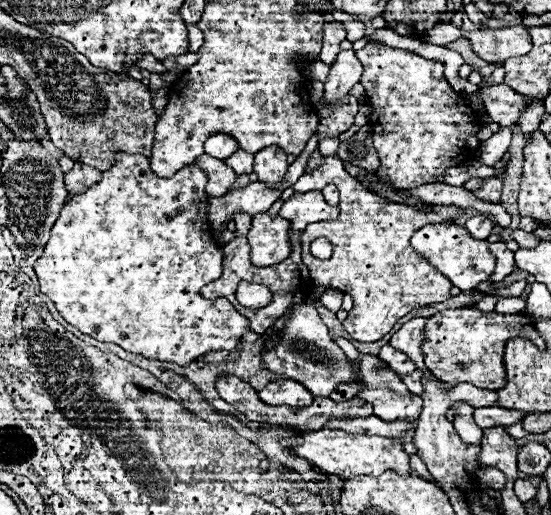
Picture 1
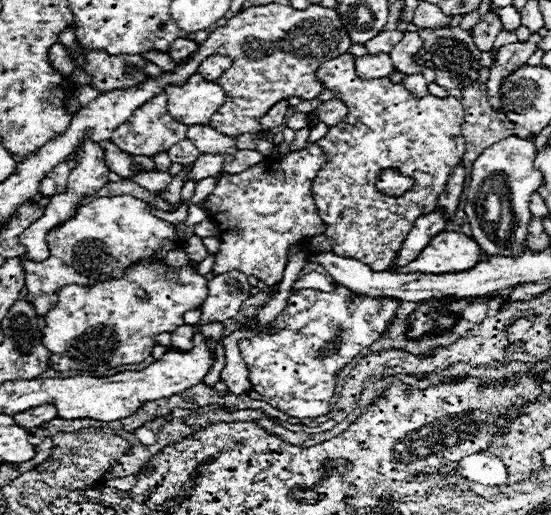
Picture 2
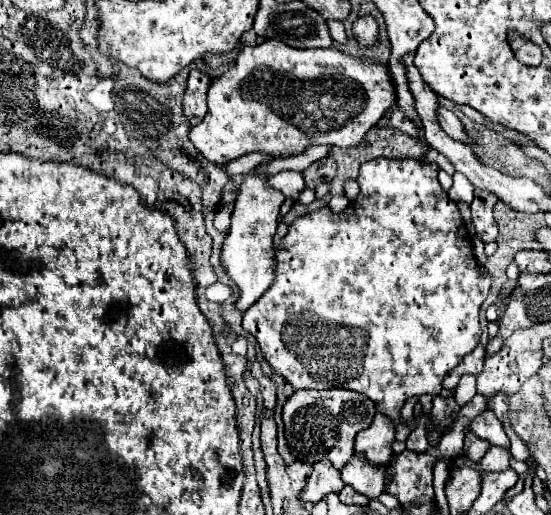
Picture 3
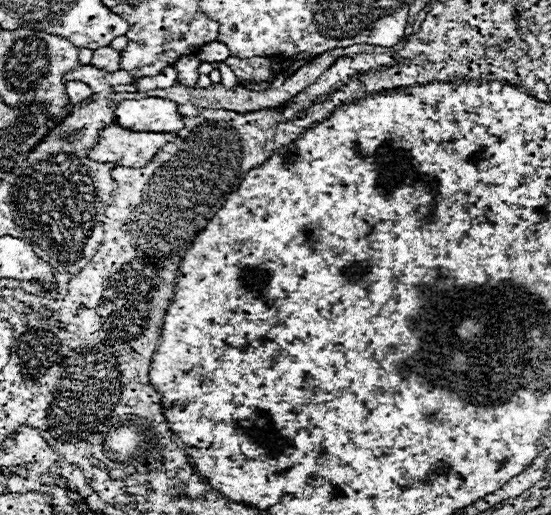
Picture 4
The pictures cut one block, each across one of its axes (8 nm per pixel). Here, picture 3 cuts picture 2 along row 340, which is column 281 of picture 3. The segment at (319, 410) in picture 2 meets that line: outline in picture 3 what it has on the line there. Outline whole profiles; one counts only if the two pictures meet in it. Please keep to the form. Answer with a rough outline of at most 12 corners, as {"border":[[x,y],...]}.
{"border":[[376,158],[242,314],[276,374],[394,422],[492,276],[438,164]]}

